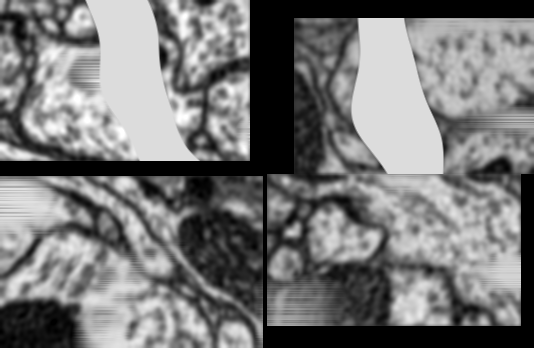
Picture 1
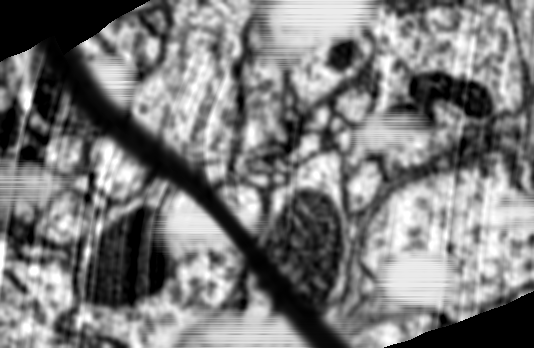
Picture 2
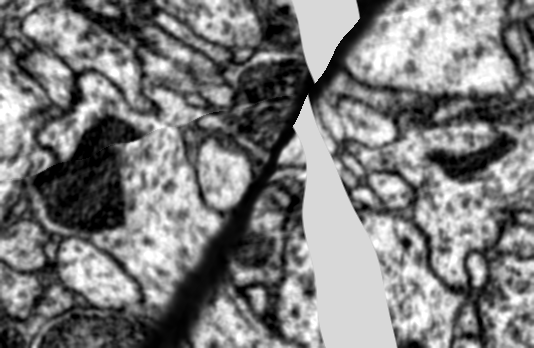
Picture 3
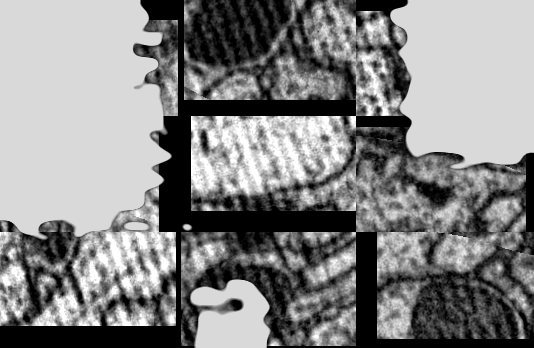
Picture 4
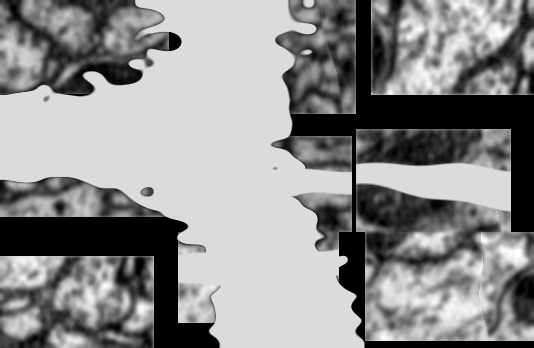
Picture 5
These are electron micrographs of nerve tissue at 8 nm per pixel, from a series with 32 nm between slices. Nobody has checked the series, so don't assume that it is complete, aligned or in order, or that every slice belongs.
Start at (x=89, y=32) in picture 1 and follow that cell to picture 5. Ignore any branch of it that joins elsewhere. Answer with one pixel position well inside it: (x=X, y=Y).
(x=18, y=326)

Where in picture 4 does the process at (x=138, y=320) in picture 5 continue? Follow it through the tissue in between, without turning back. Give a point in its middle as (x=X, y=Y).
(x=375, y=33)

